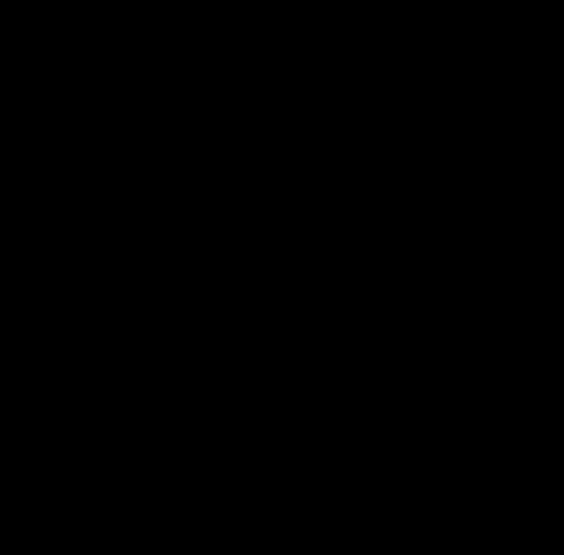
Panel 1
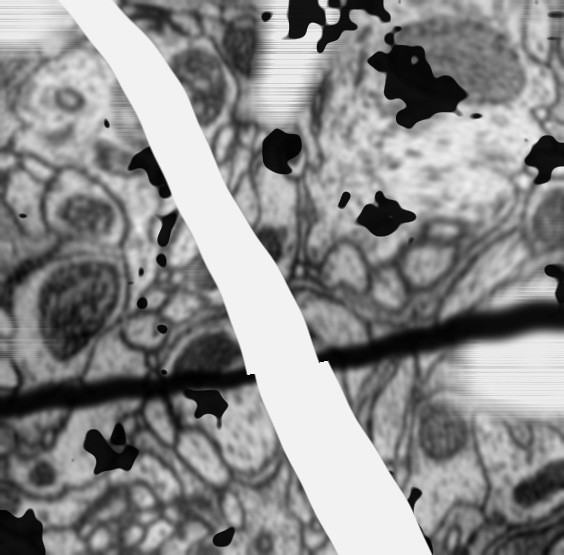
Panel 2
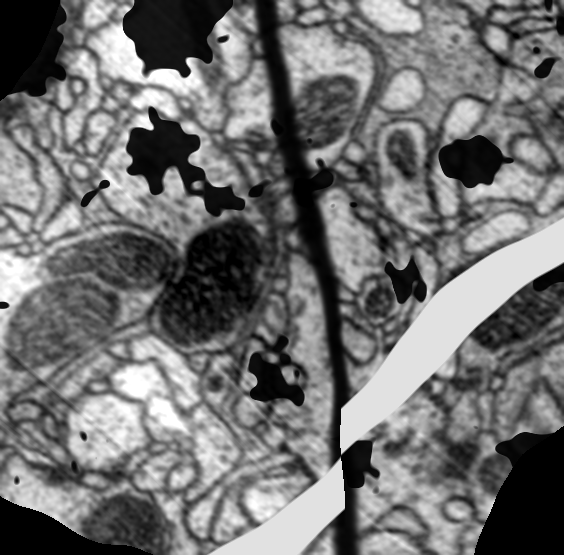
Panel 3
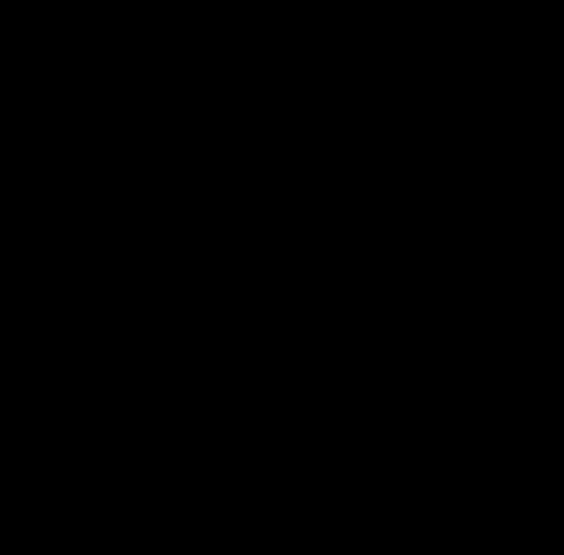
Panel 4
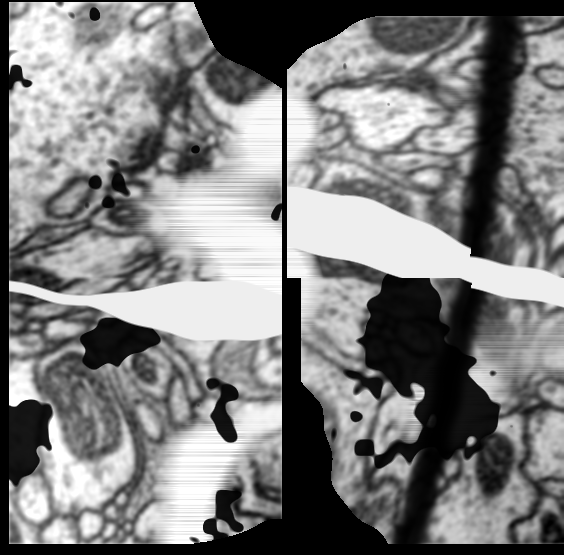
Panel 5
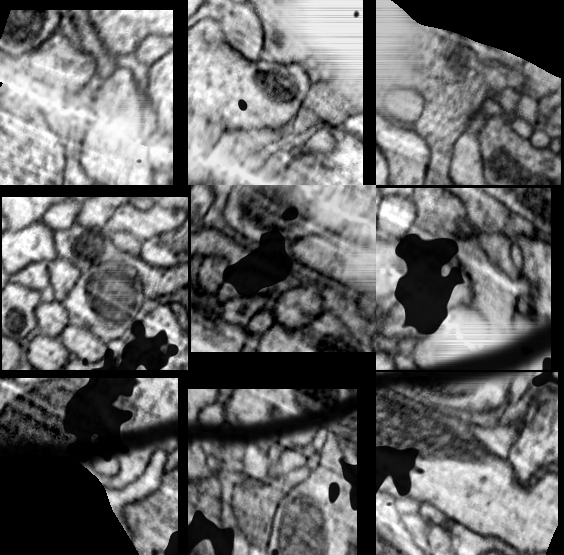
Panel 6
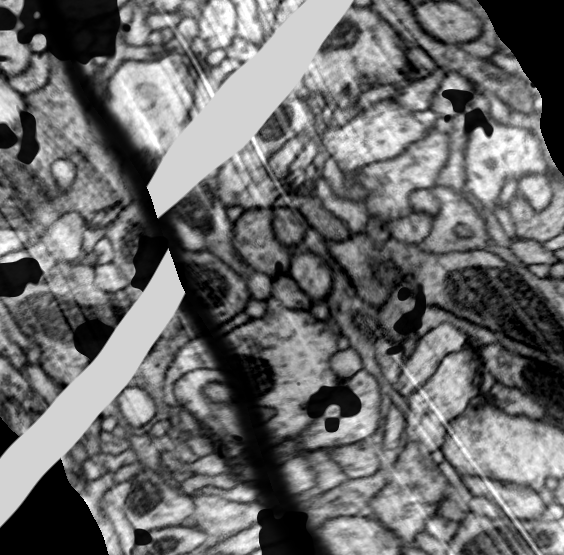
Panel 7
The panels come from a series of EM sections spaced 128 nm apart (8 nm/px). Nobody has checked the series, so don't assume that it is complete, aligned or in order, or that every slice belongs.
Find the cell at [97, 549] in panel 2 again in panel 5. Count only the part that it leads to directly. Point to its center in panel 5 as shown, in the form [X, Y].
[466, 518]

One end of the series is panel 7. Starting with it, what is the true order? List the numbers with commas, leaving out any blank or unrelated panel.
7, 3, 5, 2, 6

